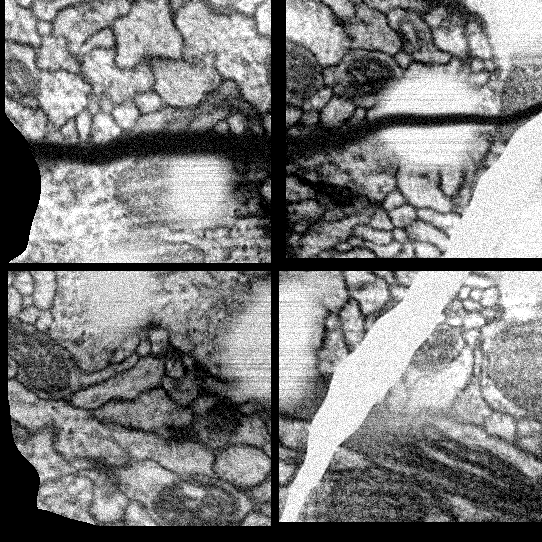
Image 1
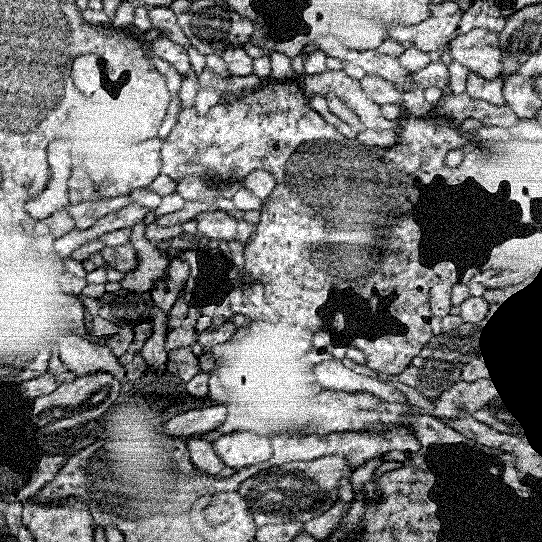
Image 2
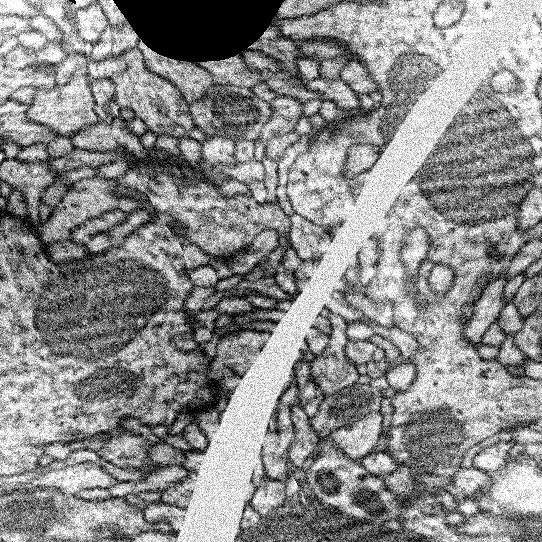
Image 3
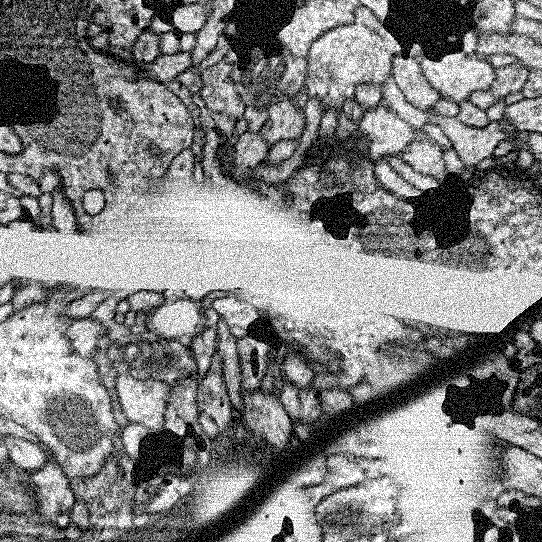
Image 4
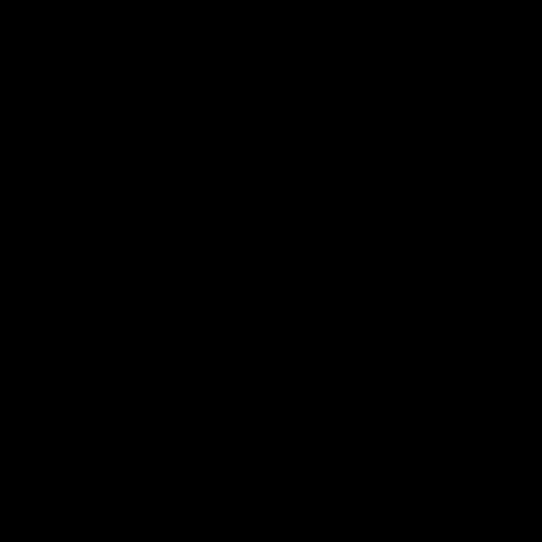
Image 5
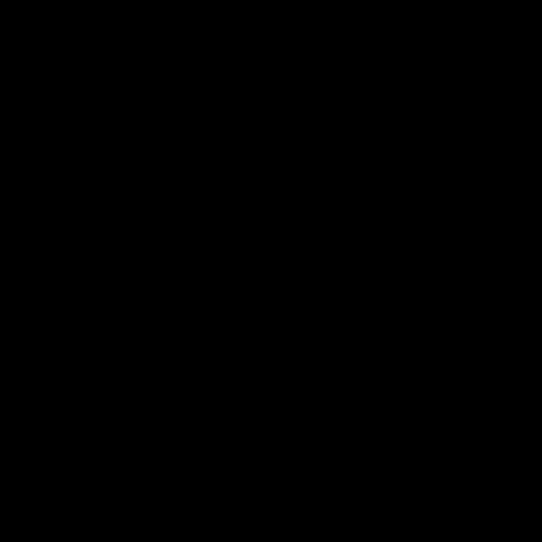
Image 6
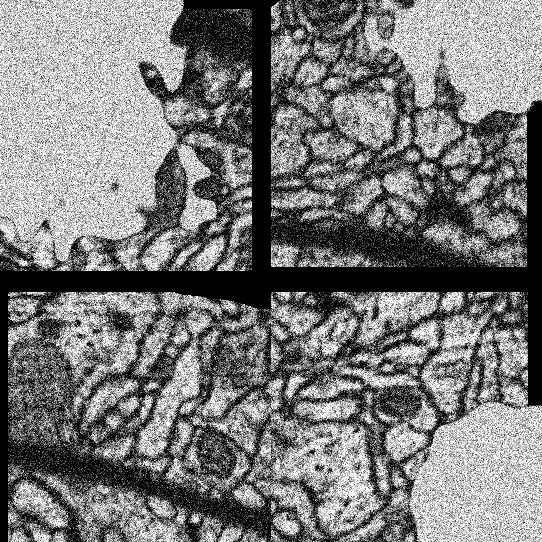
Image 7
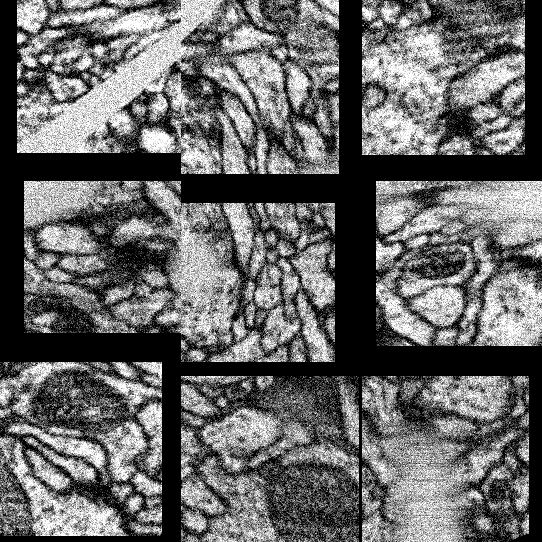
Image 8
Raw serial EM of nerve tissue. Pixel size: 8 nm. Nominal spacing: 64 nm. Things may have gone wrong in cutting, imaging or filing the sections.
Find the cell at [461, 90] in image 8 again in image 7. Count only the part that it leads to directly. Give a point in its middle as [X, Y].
[28, 497]

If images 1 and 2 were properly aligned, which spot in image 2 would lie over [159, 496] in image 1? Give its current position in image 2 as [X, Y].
[328, 484]

